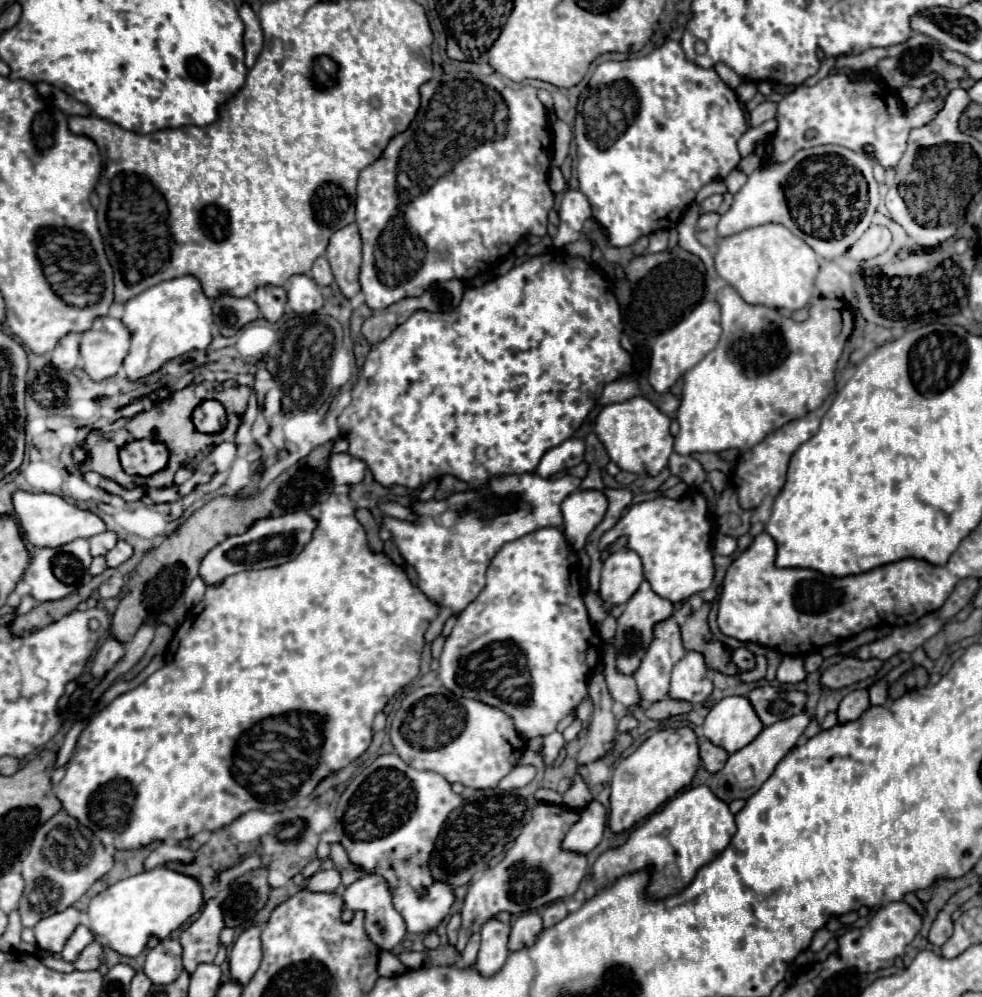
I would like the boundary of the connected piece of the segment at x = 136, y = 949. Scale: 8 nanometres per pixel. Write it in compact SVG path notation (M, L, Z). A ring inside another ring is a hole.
M155 868L99 892L91 898L87 914L91 932L103 938L113 952L137 958L149 938L167 938L171 932L179 930L201 908L201 902L201 886L195 878L175 874L167 868Z

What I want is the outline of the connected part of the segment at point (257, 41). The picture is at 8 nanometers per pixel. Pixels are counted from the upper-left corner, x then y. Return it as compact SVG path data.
M241 6L239 16L241 16L243 24L245 24L245 36L243 36L245 66L251 68L257 62L257 56L261 54L261 48L263 48L263 30L259 26L257 16L253 14L253 10L249 6Z

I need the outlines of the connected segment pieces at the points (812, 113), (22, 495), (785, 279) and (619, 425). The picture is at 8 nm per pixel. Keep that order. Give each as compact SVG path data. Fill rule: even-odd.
M829 74L813 88L797 86L779 102L775 116L777 130L771 138L773 150L769 154L769 164L781 164L789 160L797 150L813 148L819 144L837 144L859 154L867 154L863 146L871 146L873 158L885 168L885 172L891 172L905 152L905 142L911 128L929 124L929 120L933 120L933 116L937 116L943 106L945 102L939 98L935 86L925 88L921 102L915 108L905 110L899 96L891 88L887 88L883 96L875 94L873 78L853 80L851 74ZM807 130L815 130L817 136L807 138Z
M17 490L13 492L13 508L19 520L21 532L27 542L39 548L59 548L61 544L69 544L77 538L89 538L91 556L105 556L117 544L115 532L105 532L105 524L93 512L81 510L75 504L69 504L65 498L55 494L31 494Z
M765 224L765 226L755 226L749 230L743 230L729 238L721 238L719 252L715 256L715 268L717 268L719 276L729 286L733 286L747 304L765 304L765 306L777 308L777 310L783 308L783 312L795 312L795 310L801 310L815 294L815 278L819 274L819 258L813 252L813 248L809 248L809 244L805 244L801 238L791 234L785 226Z
M633 396L621 404L605 406L595 422L595 434L605 444L609 458L627 472L635 474L659 474L671 452L673 452L673 436L669 432L671 420L647 398Z

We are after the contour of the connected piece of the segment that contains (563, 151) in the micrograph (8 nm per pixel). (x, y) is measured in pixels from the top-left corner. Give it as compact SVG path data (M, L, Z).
M555 120L551 124L551 130L553 130L553 140L555 140L555 144L553 144L555 152L553 152L553 162L551 164L561 166L563 160L567 158L567 154L569 154L569 144L571 144L573 132L563 120Z

